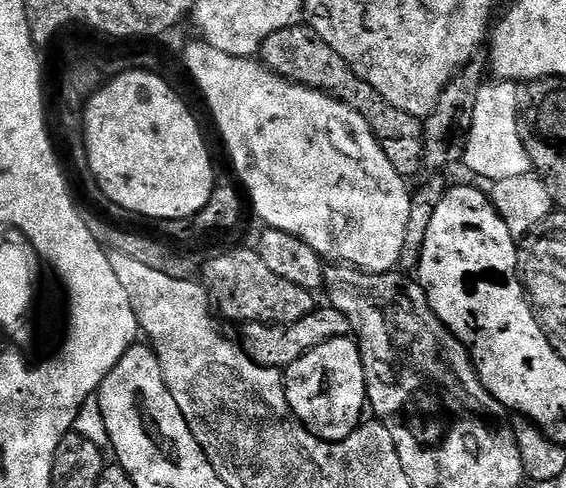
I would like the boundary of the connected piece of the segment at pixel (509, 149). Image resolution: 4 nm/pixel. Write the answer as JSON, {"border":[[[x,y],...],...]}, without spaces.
{"border":[[[506,80],[490,83],[484,84],[478,93],[474,123],[465,144],[465,163],[475,174],[494,183],[497,180],[528,175],[534,170],[534,163],[523,141],[520,92],[518,95],[511,88],[514,86],[508,85]]]}

